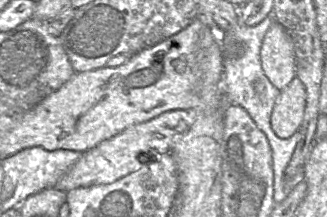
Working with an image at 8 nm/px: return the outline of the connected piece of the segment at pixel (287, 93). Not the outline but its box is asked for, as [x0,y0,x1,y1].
[271,77,305,138]

